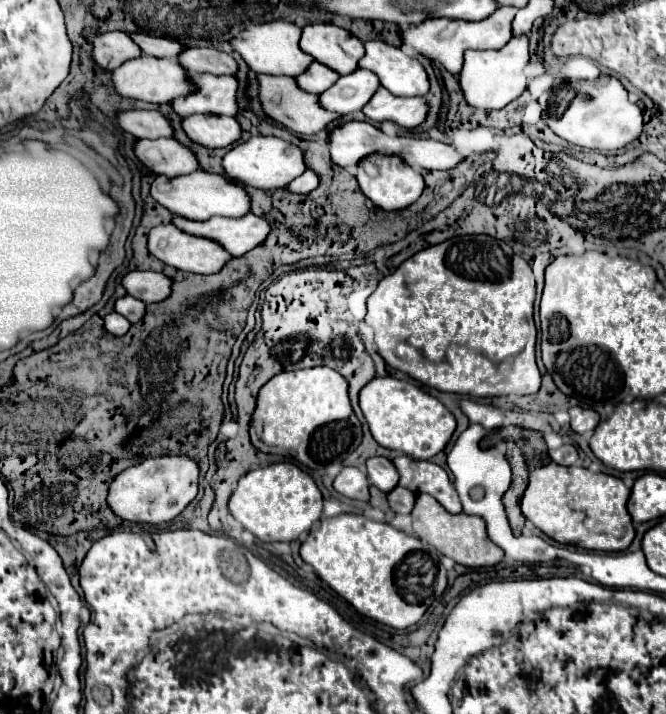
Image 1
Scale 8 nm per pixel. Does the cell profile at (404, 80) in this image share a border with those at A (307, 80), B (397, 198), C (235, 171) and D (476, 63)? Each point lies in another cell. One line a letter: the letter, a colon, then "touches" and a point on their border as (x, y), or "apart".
A: apart
B: apart
C: apart
D: apart

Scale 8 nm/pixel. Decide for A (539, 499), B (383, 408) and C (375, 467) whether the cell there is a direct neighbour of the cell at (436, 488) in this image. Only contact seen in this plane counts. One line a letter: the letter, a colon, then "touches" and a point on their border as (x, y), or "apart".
A: apart
B: touches (414, 458)
C: touches (397, 471)

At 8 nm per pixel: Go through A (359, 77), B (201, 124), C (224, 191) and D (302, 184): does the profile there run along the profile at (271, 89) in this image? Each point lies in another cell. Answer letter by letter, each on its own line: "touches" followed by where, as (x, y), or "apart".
A: touches (325, 108)
B: apart
C: apart
D: apart

